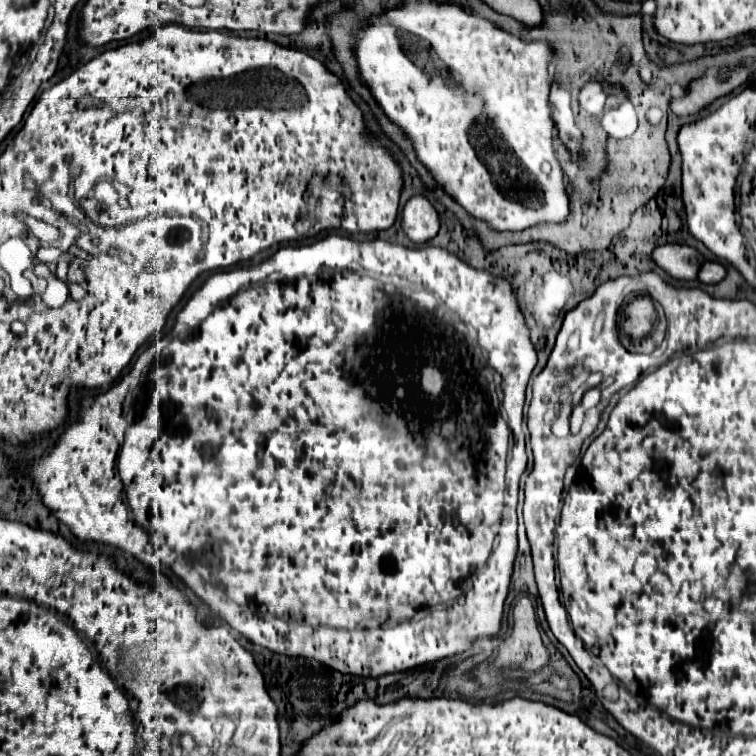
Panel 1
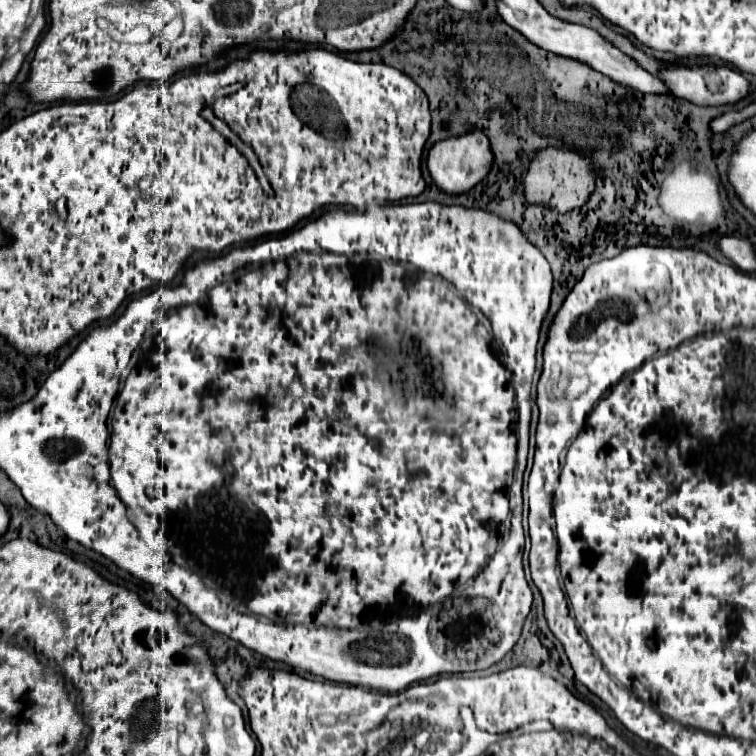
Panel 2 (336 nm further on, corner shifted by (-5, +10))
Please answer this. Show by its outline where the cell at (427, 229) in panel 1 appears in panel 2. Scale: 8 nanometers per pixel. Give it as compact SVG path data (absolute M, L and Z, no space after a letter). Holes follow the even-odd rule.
M475 128L467 134L455 136L455 138L445 138L439 140L431 146L429 156L427 156L427 164L429 164L429 172L435 180L435 184L449 194L461 194L467 192L469 188L473 188L475 184L479 184L493 168L493 154L491 154L491 144L489 138L483 130Z

